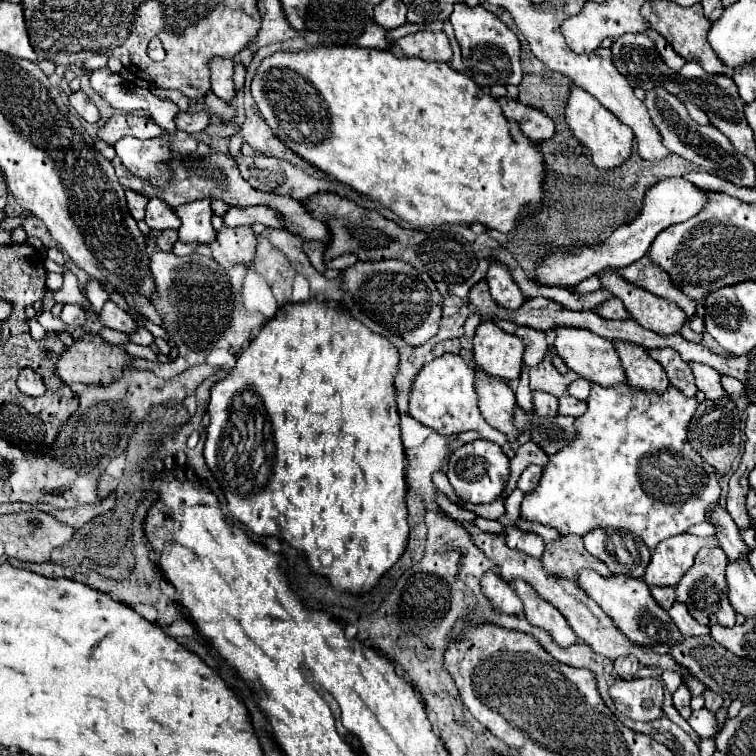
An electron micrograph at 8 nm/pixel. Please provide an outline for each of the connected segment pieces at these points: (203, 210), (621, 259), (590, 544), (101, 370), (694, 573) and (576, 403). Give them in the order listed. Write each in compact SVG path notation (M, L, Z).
M208 199L204 201L192 201L178 205L172 209L178 219L182 221L180 225L180 241L182 243L212 243L216 241L216 229L212 225L212 203Z
M670 177L670 179L662 179L656 185L652 185L648 189L648 193L644 195L642 201L642 209L640 213L626 225L620 225L602 245L596 247L588 247L588 249L574 249L570 253L562 253L562 251L554 251L552 257L548 257L540 269L536 269L536 279L542 285L578 285L580 281L584 281L590 275L596 275L600 271L614 271L618 267L626 267L632 265L634 261L638 261L640 257L646 255L646 251L650 249L652 241L656 239L656 235L676 223L682 223L690 217L694 217L696 213L700 213L700 209L704 209L704 205L708 203L708 193L700 187L696 187L694 183L680 179L680 177Z
M594 529L584 535L584 545L586 551L608 565L614 575L628 575L634 579L644 577L650 551L634 533L618 529Z
M84 333L82 337L74 339L74 345L64 349L64 353L60 355L60 359L58 359L56 367L54 367L54 373L66 385L70 385L70 383L84 383L84 385L96 383L96 385L104 385L104 383L110 383L112 379L116 379L120 375L120 371L124 369L124 365L130 365L130 357L128 357L128 353L122 347L106 343L100 335Z
M704 547L696 555L694 567L682 577L682 581L676 585L676 599L684 601L692 613L692 617L702 625L722 625L732 627L736 623L736 613L728 601L728 583L724 577L724 569L728 565L728 559L724 551L718 547Z
M560 397L560 407L558 407L558 413L560 415L570 415L570 417L580 417L584 415L584 409L586 409L586 401L580 401L580 399L574 399L574 397Z

